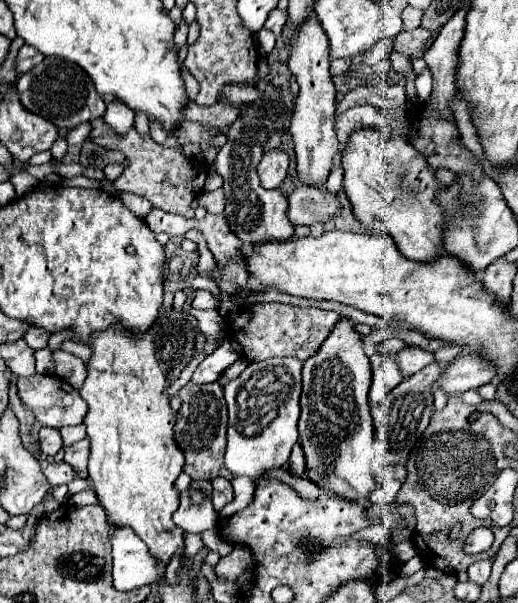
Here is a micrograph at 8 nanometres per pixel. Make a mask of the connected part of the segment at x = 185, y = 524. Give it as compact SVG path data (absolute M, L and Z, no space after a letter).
M196 480L188 490L180 494L180 506L174 512L174 522L184 532L200 534L210 530L218 522L218 512L212 506L212 484L208 480Z

